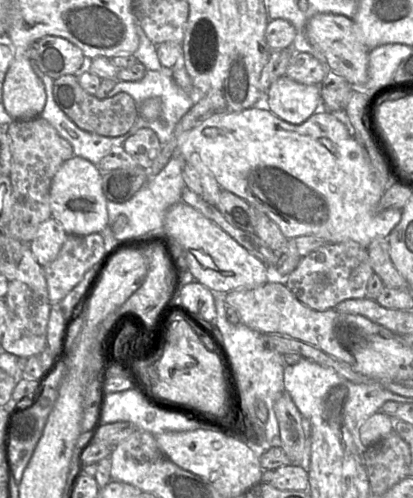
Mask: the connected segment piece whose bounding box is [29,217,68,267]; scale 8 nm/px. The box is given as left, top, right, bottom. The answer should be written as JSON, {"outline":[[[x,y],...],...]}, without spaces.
{"outline":[[[53,217],[39,225],[35,238],[29,247],[42,267],[50,264],[58,255],[68,234]]]}

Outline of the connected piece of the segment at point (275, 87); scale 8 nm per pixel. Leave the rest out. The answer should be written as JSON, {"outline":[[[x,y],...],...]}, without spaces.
{"outline":[[[282,76],[266,92],[269,110],[283,121],[300,125],[322,108],[319,85],[305,85]]]}

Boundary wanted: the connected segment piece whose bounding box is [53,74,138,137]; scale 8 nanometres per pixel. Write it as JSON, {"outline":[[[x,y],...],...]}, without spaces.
{"outline":[[[64,75],[54,80],[53,96],[61,110],[82,130],[105,137],[126,134],[138,117],[134,99],[125,92],[112,97],[98,99],[87,93],[79,84],[77,75]]]}

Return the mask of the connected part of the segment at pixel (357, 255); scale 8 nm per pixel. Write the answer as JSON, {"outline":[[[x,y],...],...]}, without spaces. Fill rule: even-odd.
{"outline":[[[346,241],[337,244],[325,244],[303,257],[297,268],[284,280],[287,287],[307,307],[316,311],[335,309],[336,306],[348,299],[365,298],[367,295],[368,282],[374,270],[370,264],[367,248],[354,241]]]}

